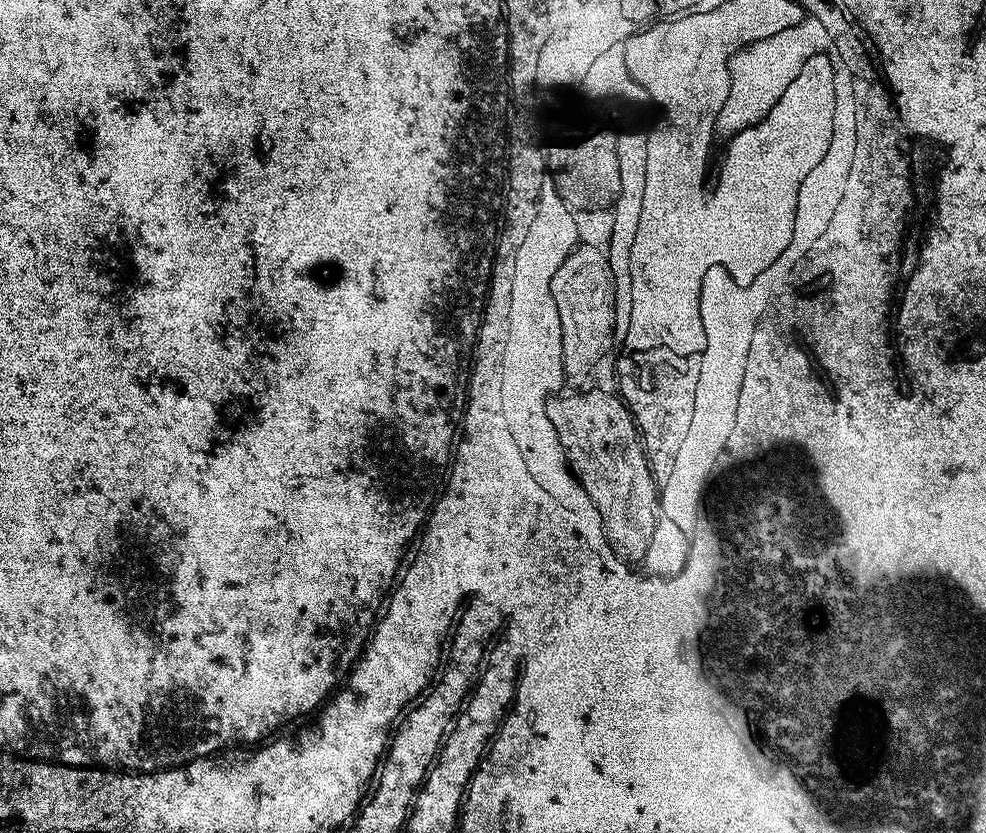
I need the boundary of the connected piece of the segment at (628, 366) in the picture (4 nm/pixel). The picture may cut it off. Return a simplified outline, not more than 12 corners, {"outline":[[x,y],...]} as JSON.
{"outline":[[667,344],[633,350],[619,393],[662,488],[703,376]]}

